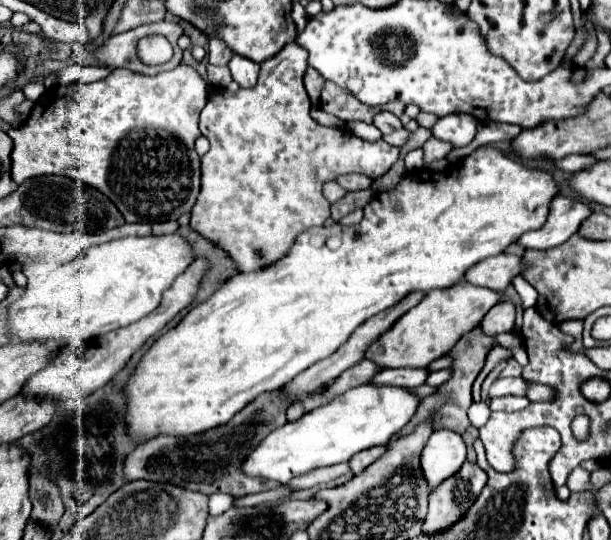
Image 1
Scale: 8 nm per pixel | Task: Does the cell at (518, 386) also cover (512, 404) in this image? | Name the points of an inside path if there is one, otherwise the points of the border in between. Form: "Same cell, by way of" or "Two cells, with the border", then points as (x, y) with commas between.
Two cells, with the border (489, 399), (508, 395), (526, 396)

